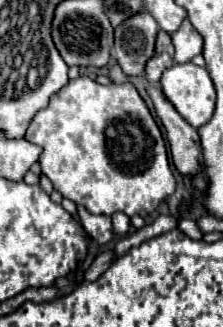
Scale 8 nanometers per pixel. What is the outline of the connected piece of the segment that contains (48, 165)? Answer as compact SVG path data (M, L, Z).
M88 76L70 80L62 92L56 92L50 98L48 108L34 116L26 130L26 140L42 148L42 174L50 178L54 190L58 190L64 198L86 206L86 210L92 214L112 216L114 212L124 212L126 216L148 216L176 188L160 128L146 102L130 82L102 86Z

